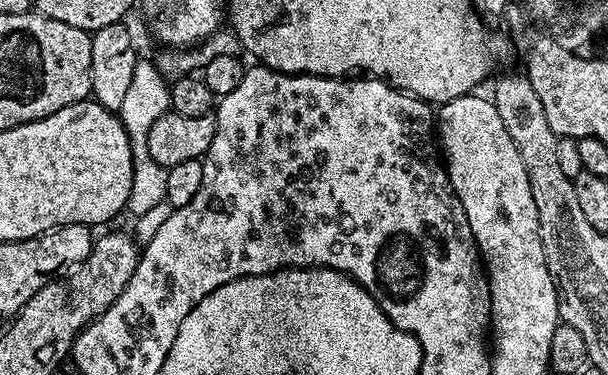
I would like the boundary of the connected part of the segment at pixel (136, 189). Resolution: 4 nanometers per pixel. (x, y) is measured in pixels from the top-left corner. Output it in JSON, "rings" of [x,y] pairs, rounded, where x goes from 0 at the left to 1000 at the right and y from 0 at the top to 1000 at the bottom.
{"rings":[[[229,155],[220,184],[220,203],[215,205],[214,235],[209,237],[207,259],[202,261],[202,277],[194,299],[199,331],[209,347],[211,376],[215,379],[217,485],[209,555],[214,568],[219,563],[220,579],[242,571],[242,560],[262,549],[262,539],[268,539],[275,517],[276,451],[262,443],[248,421],[247,403],[242,397],[242,363],[257,317],[280,296],[278,272],[276,211],[263,195],[250,157]]]}

